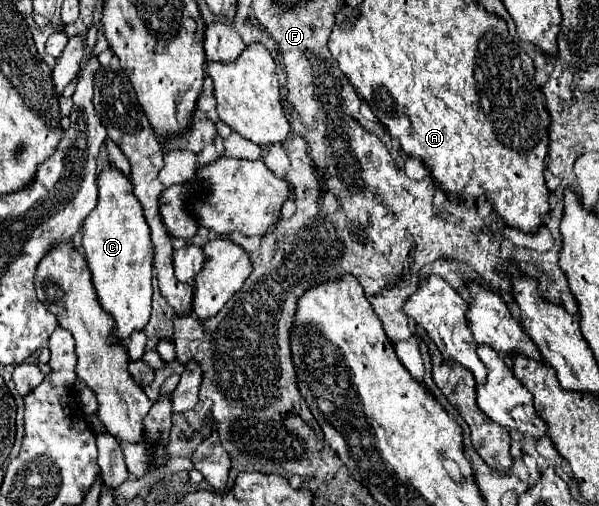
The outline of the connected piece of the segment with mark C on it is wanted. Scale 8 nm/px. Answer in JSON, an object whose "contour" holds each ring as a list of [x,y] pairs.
{"contour":[[[108,164],[100,176],[98,176],[98,206],[94,208],[94,212],[88,214],[88,218],[84,220],[84,238],[82,238],[82,248],[86,252],[86,260],[92,272],[92,282],[98,294],[98,300],[102,304],[102,308],[112,314],[116,328],[114,328],[114,336],[118,338],[128,338],[134,330],[142,330],[150,318],[150,302],[152,302],[152,240],[150,240],[150,228],[146,224],[146,218],[142,214],[142,206],[138,202],[138,198],[132,194],[134,184],[130,182],[130,178],[126,174],[122,174],[122,170],[118,170],[116,166]]]}

